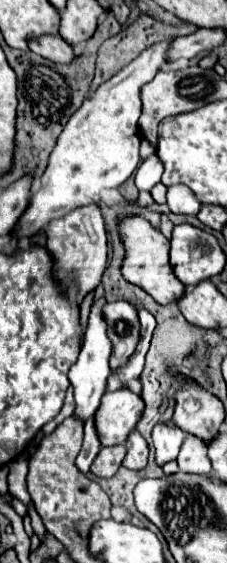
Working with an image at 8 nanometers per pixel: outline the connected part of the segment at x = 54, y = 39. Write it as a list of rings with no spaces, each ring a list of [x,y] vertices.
[[[40,36],[30,42],[30,50],[56,62],[56,64],[70,64],[76,56],[72,46],[62,36]]]

